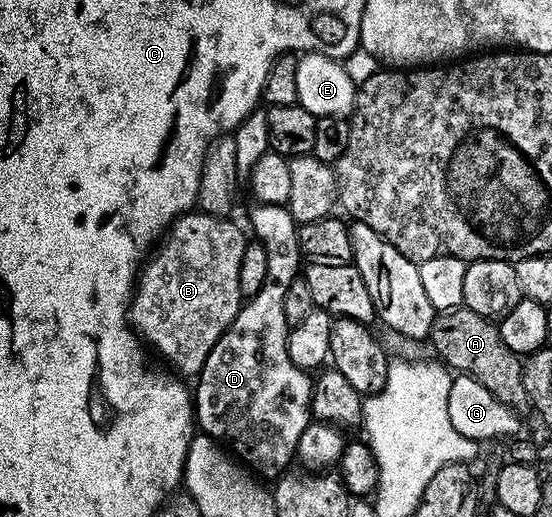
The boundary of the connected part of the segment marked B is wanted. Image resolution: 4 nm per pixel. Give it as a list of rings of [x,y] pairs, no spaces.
[[[189,211],[172,222],[166,233],[166,240],[155,246],[156,257],[149,256],[143,262],[132,294],[130,324],[149,346],[152,344],[173,365],[171,368],[177,374],[199,374],[202,363],[206,363],[206,355],[210,355],[214,343],[218,343],[220,336],[239,315],[242,298],[238,287],[238,267],[242,267],[242,251],[245,244],[246,233],[244,237],[243,231],[232,219]]]

